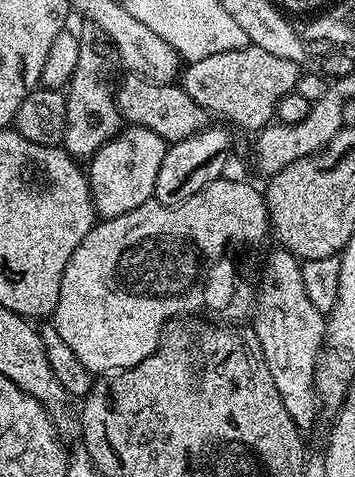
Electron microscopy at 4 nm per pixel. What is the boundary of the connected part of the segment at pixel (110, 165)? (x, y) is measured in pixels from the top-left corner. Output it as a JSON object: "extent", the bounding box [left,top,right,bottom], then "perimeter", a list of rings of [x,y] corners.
{"extent":[88,125,167,219],"perimeter":[[[126,125],[90,156],[88,160],[90,196],[94,202],[95,212],[102,219],[132,213],[132,209],[140,209],[140,205],[154,199],[156,177],[159,176],[160,163],[164,159],[167,146],[166,140],[152,133],[152,129]]]}

